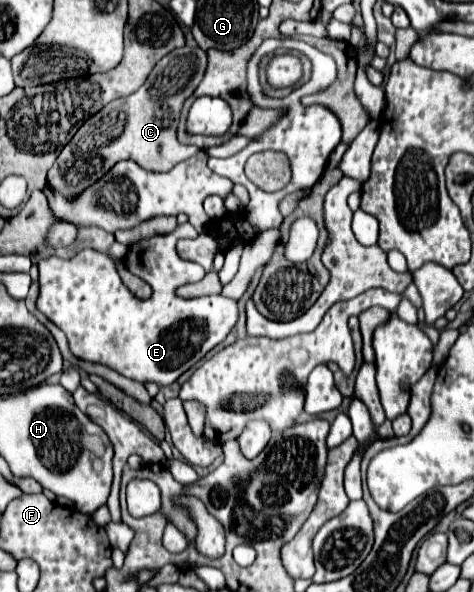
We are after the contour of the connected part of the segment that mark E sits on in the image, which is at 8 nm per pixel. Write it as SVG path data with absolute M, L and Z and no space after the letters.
M184 223L184 225L178 225L168 235L156 235L128 249L124 261L134 275L150 283L150 287L154 289L150 299L138 299L136 295L132 295L130 289L122 283L114 261L110 261L100 251L82 249L72 259L60 259L56 255L46 257L38 261L40 293L36 299L36 309L66 333L70 351L74 357L90 363L106 365L138 383L172 385L184 371L196 365L212 347L222 343L238 319L234 299L226 299L222 295L210 295L210 297L200 297L190 301L176 297L174 291L178 287L184 283L196 283L206 275L202 267L196 267L192 261L186 261L176 253L176 243L180 239L194 239L196 235L198 235L196 229L190 223Z

